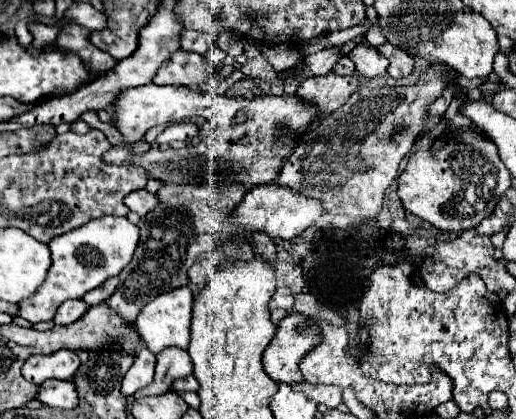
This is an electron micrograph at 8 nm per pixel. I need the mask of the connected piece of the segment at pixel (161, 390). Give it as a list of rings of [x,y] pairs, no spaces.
[[[169,346],[169,350],[163,350],[157,356],[157,368],[155,368],[155,380],[147,388],[141,388],[135,398],[143,396],[157,396],[165,394],[171,388],[171,382],[175,378],[183,378],[193,372],[193,362],[187,354],[187,350],[177,350],[175,346]]]

